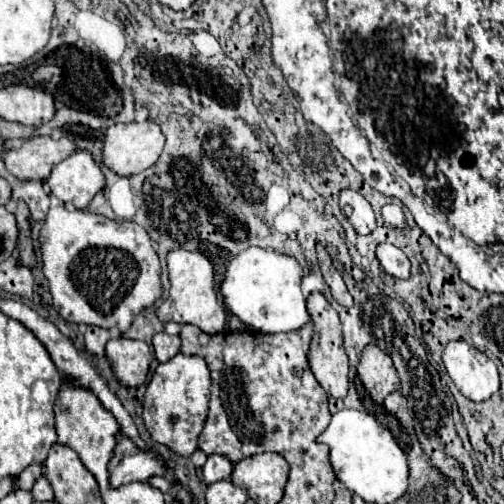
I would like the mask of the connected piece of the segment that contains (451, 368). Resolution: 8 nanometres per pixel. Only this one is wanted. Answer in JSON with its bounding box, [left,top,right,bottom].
[443,341,499,401]

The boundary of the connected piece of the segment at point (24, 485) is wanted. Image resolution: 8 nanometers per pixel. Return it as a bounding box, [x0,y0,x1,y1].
[17,463,41,489]

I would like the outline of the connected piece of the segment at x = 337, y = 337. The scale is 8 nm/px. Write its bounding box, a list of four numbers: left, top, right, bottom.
[307,293,349,397]

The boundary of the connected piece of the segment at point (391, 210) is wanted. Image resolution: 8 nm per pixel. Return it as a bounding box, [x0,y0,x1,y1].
[381,205,405,229]

